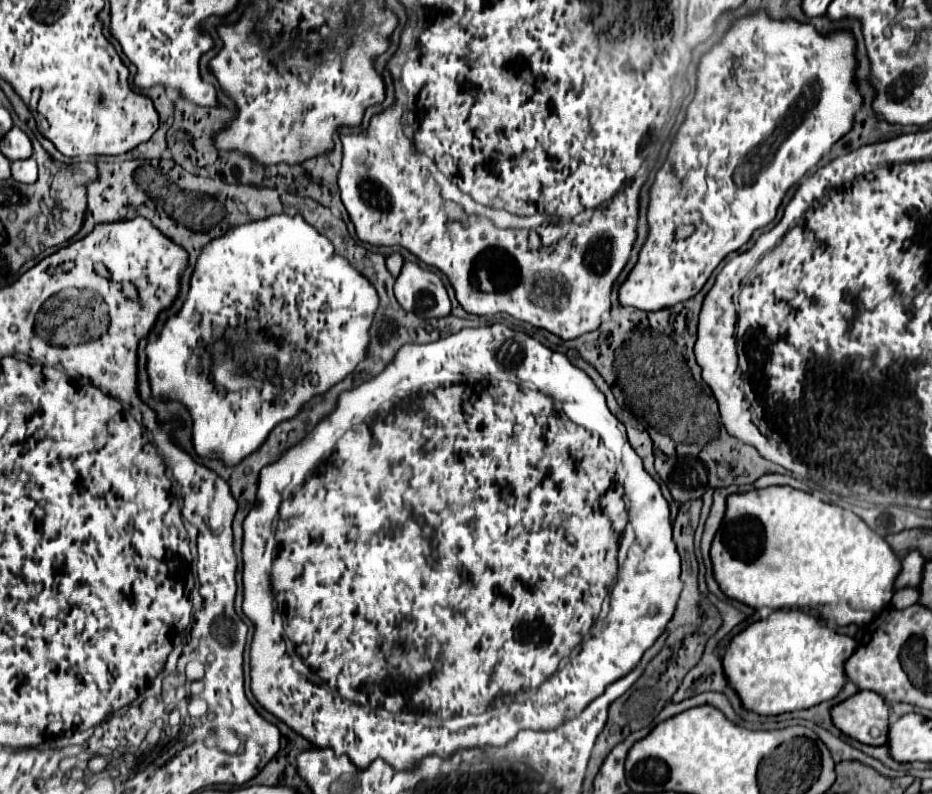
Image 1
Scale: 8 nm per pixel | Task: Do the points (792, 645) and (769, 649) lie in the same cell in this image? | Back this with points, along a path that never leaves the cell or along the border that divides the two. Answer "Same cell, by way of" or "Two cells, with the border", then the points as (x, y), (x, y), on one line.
Same cell, by way of (784, 647)

